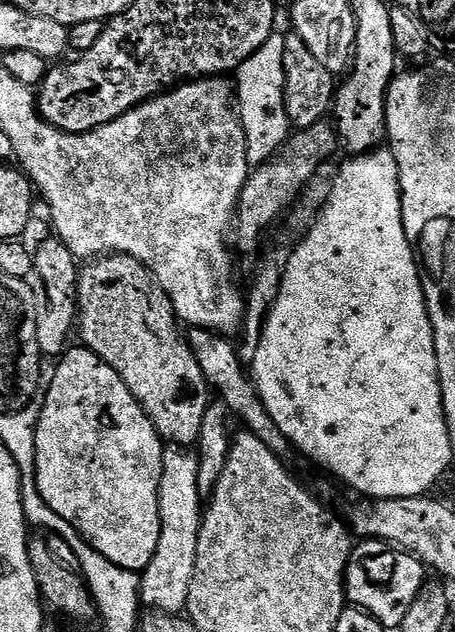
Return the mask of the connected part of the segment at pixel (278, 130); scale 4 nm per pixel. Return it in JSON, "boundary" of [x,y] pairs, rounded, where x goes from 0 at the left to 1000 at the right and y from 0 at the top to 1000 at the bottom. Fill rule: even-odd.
{"boundary":[[[607,51],[547,95],[532,98],[521,112],[521,179],[543,223],[543,252],[558,266],[600,248],[642,210],[640,191],[626,177],[626,114],[618,101],[622,87],[620,52]]]}

